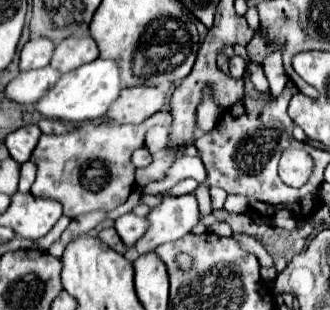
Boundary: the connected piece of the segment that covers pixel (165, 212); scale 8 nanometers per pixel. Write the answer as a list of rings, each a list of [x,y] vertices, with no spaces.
[[[186,194],[178,198],[164,196],[164,202],[156,206],[148,216],[150,220],[148,232],[136,242],[138,254],[154,252],[160,244],[174,242],[186,236],[192,230],[192,226],[196,226],[198,216],[200,210],[194,194]]]

